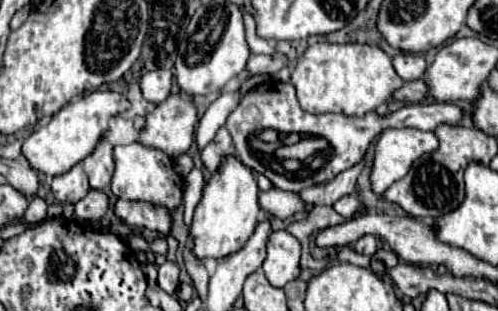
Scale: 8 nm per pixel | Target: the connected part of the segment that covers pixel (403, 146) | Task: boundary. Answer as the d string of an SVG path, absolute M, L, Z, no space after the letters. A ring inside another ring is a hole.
M386 129L378 143L376 143L376 153L374 153L374 163L372 163L372 173L370 173L370 185L374 193L382 193L388 189L392 183L400 181L410 165L424 153L432 153L438 149L438 139L432 131L422 131L422 129Z

